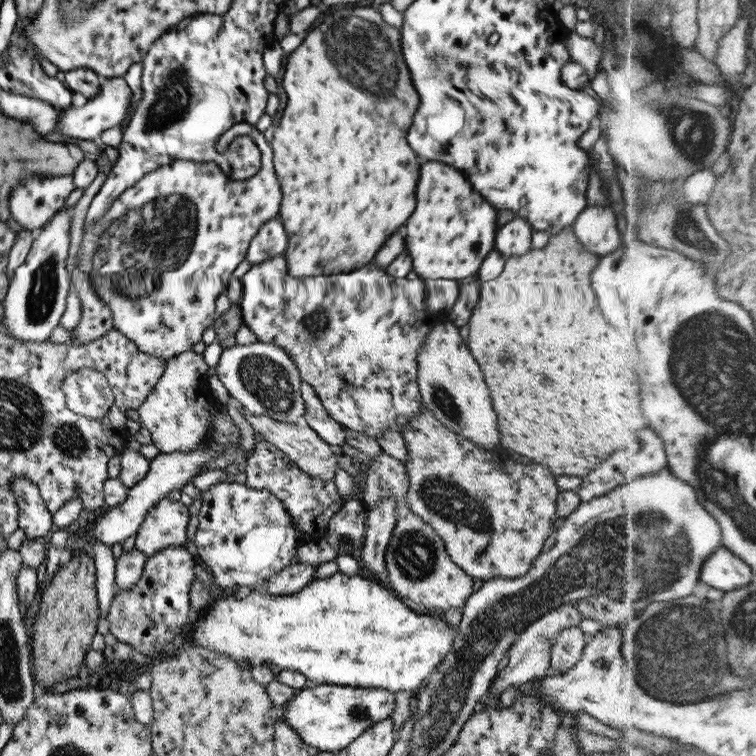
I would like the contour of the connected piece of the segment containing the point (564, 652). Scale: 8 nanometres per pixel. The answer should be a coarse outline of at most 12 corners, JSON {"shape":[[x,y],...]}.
{"shape":[[563,628],[550,648],[553,672],[569,670],[581,656],[585,636]]}

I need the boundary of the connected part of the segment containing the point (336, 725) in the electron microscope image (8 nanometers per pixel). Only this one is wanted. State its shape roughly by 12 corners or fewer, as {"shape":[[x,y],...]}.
{"shape":[[320,684],[277,715],[301,742],[336,754],[390,718],[393,693]]}

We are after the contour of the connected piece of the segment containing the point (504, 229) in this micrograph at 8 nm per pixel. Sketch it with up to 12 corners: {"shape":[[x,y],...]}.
{"shape":[[514,217],[496,228],[494,248],[506,258],[531,249],[532,228]]}

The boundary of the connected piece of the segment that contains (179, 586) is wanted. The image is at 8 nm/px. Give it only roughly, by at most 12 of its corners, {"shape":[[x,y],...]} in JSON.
{"shape":[[147,558],[105,616],[116,640],[156,661],[189,628],[198,560]]}

